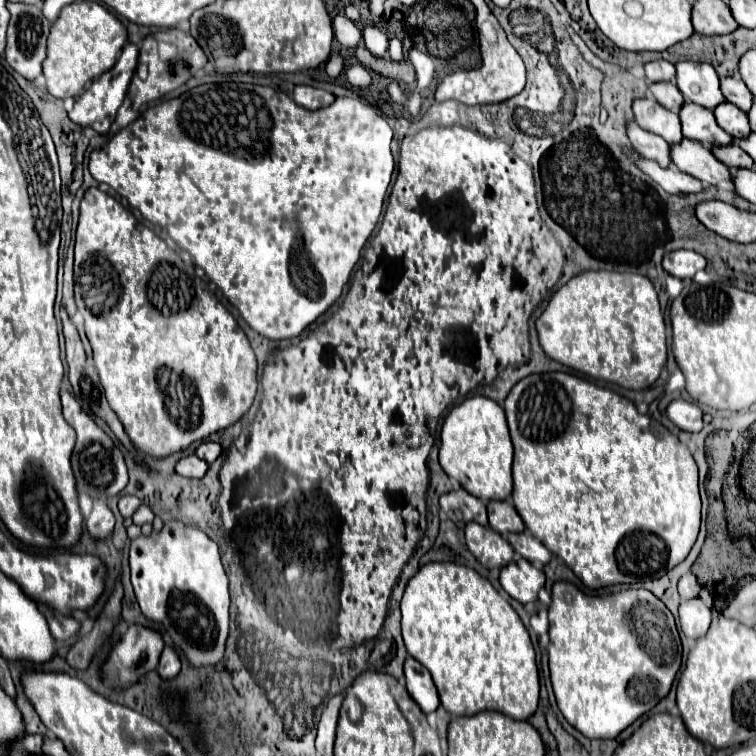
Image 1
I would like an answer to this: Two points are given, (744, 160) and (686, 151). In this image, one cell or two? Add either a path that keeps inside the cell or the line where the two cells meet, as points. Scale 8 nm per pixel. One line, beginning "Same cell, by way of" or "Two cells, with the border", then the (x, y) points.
Two cells, with the border (712, 149), (712, 153), (715, 155), (715, 158), (717, 158), (717, 160), (720, 160), (723, 164), (725, 164), (725, 166), (728, 166), (734, 172)

